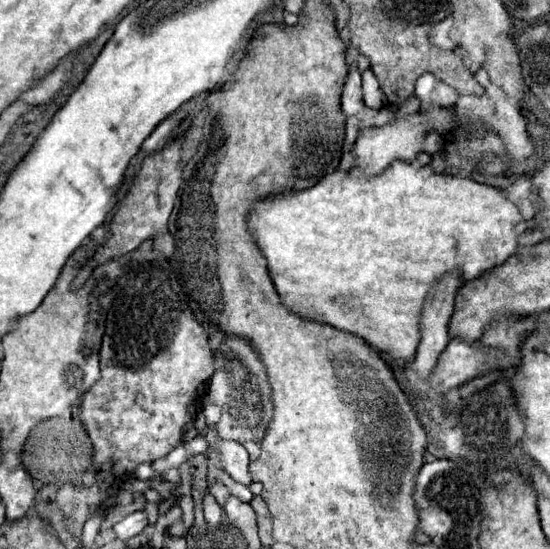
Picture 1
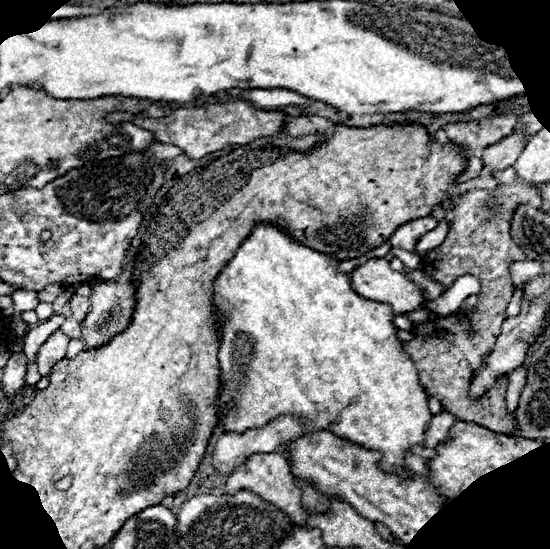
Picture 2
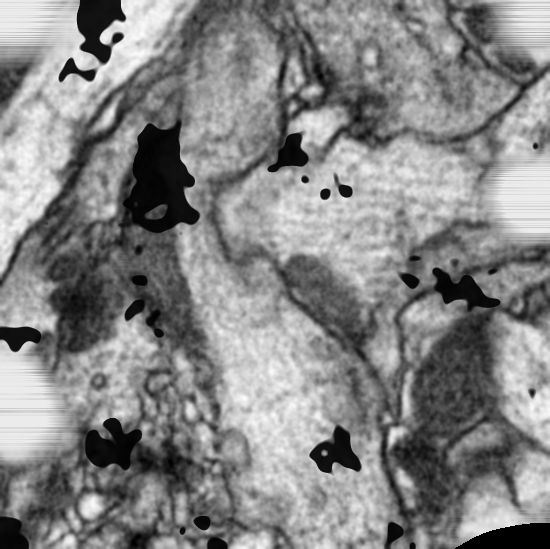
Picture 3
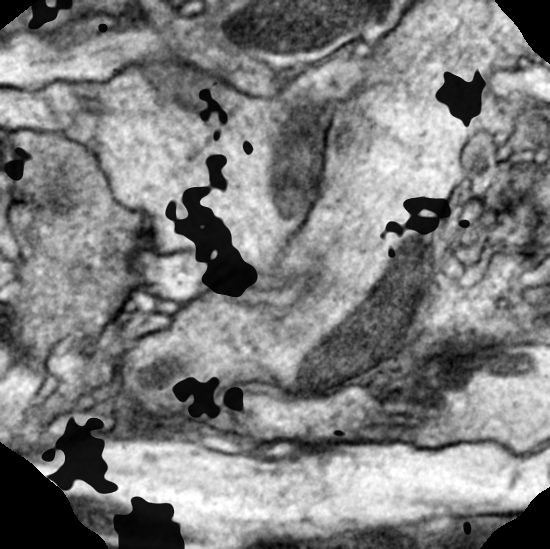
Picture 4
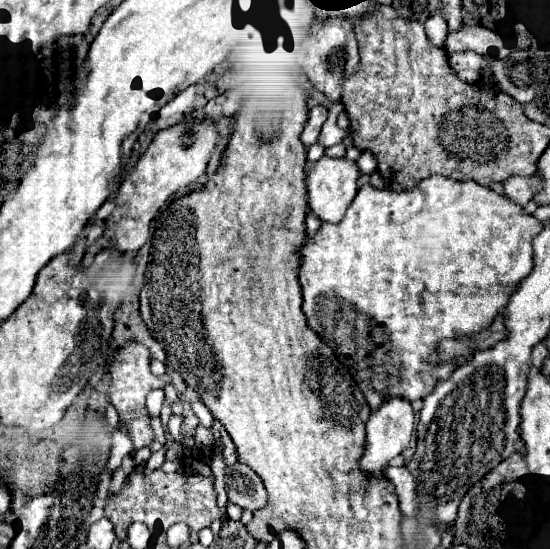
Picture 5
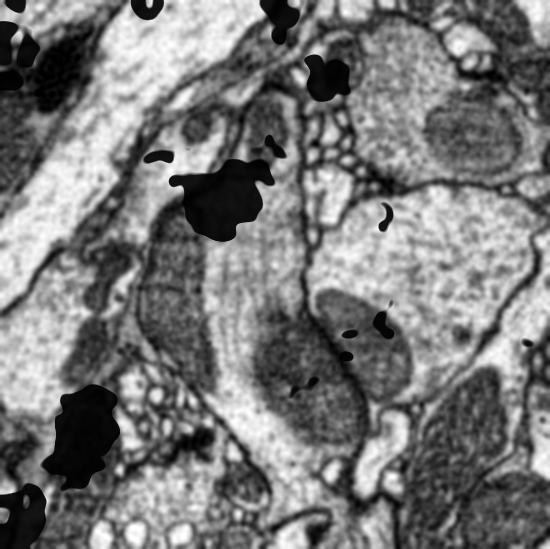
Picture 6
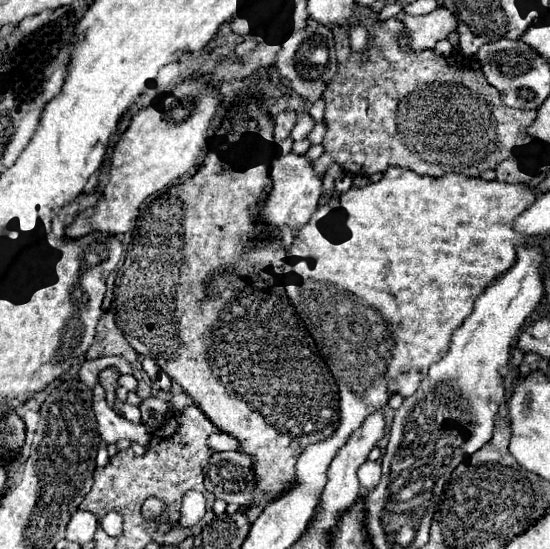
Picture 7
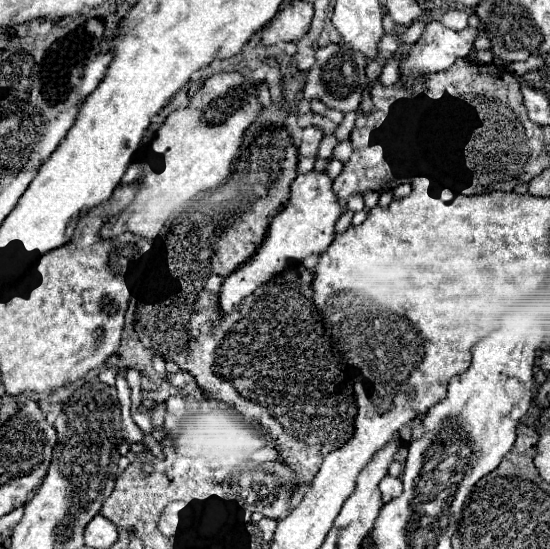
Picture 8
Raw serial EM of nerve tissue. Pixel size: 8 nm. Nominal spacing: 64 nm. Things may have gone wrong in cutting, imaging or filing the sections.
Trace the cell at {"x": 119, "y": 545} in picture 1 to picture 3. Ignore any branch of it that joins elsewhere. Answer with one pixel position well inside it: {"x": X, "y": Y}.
{"x": 67, "y": 548}

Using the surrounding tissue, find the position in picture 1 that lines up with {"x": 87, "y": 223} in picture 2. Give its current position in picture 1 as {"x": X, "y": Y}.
{"x": 154, "y": 358}

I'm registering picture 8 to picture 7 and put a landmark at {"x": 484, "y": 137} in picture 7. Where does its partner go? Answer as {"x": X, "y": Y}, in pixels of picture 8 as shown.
{"x": 511, "y": 151}

